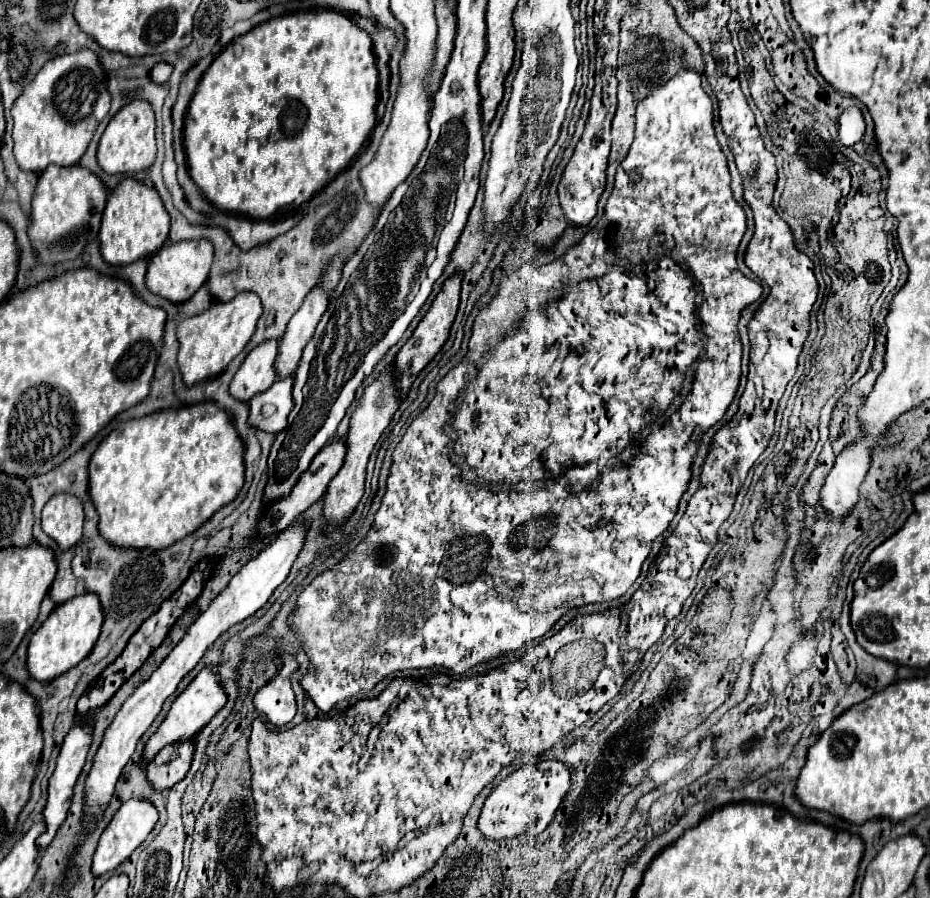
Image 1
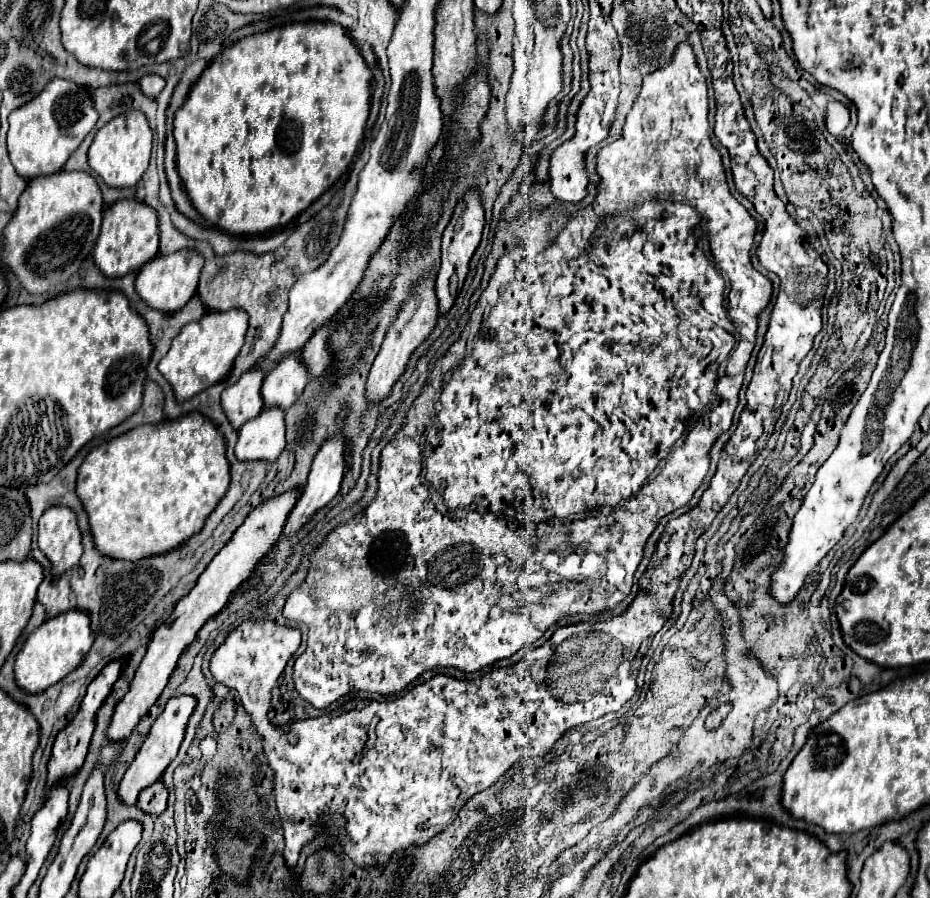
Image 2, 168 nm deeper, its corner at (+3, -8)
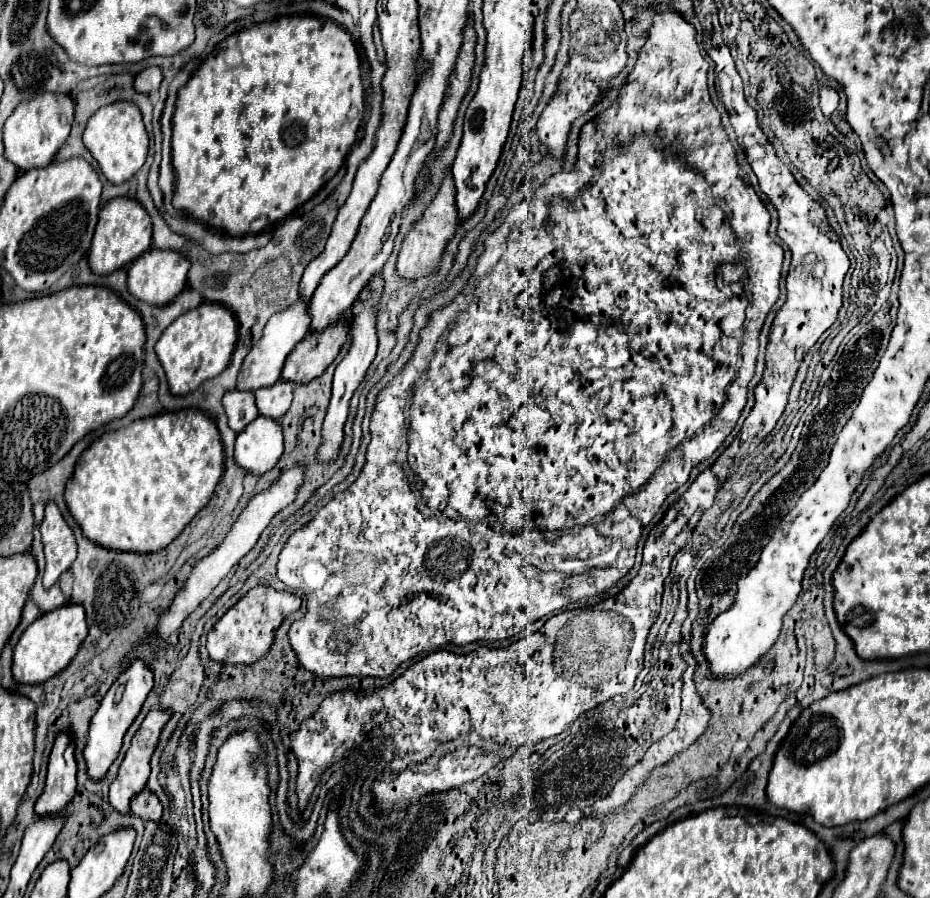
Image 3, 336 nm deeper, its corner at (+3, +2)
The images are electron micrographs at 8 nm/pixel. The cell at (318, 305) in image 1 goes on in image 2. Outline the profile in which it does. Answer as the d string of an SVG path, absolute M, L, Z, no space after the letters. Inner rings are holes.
M300 353L288 355L276 365L262 383L262 401L266 409L288 409L296 403L308 383L308 373L300 363Z

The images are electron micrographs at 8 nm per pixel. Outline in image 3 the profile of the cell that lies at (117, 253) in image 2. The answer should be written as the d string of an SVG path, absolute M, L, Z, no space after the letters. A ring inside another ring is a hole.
M116 197L102 205L98 225L90 245L90 269L96 275L108 275L120 267L132 265L152 245L152 221L144 207L130 197Z

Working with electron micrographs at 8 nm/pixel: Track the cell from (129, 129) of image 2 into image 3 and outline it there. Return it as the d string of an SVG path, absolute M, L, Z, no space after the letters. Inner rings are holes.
M116 101L108 107L102 107L96 111L96 115L92 115L84 129L84 145L108 181L114 185L126 183L144 165L148 155L148 135L140 109L136 109L132 101Z

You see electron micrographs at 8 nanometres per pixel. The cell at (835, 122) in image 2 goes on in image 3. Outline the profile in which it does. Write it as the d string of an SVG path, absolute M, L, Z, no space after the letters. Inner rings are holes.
M822 87L820 89L820 109L826 117L830 117L838 107L838 93L830 87Z

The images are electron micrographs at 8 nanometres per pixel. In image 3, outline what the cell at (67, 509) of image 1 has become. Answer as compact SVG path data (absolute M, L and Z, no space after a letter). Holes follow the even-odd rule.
M56 503L46 505L46 515L40 525L40 531L42 531L42 543L46 555L44 587L52 587L58 581L58 577L76 559L76 541L70 525L60 515Z

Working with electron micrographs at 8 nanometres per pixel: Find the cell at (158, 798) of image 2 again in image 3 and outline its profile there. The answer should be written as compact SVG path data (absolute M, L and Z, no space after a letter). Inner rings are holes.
M144 789L144 791L140 791L138 795L132 797L130 811L134 815L138 815L140 819L144 819L144 821L160 821L162 803L150 789Z

